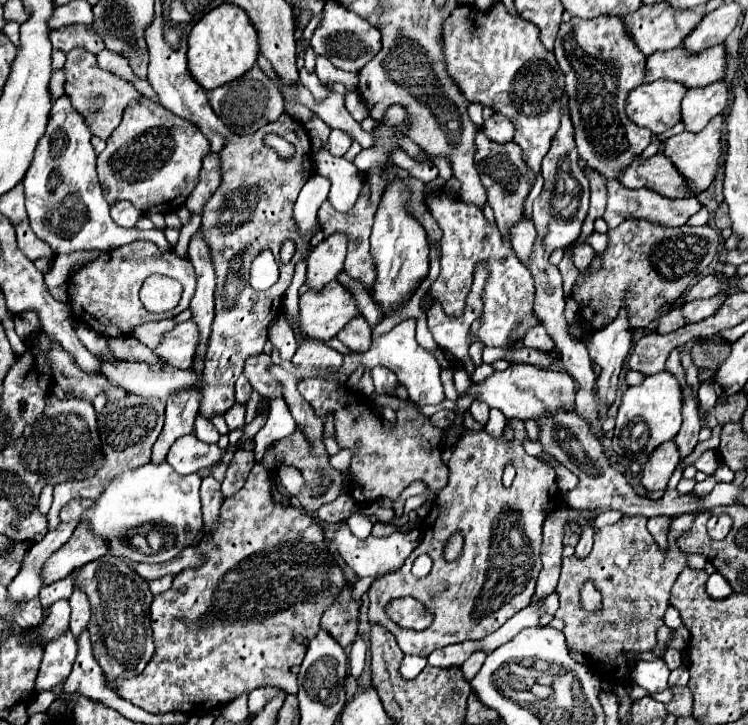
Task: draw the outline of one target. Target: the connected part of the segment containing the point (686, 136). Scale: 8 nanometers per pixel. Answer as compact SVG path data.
M717 114L711 118L711 122L701 132L681 132L677 136L671 136L665 144L665 156L673 160L677 170L689 180L691 190L707 190L709 184L715 180L721 156L723 156L723 126L725 126L725 114Z

